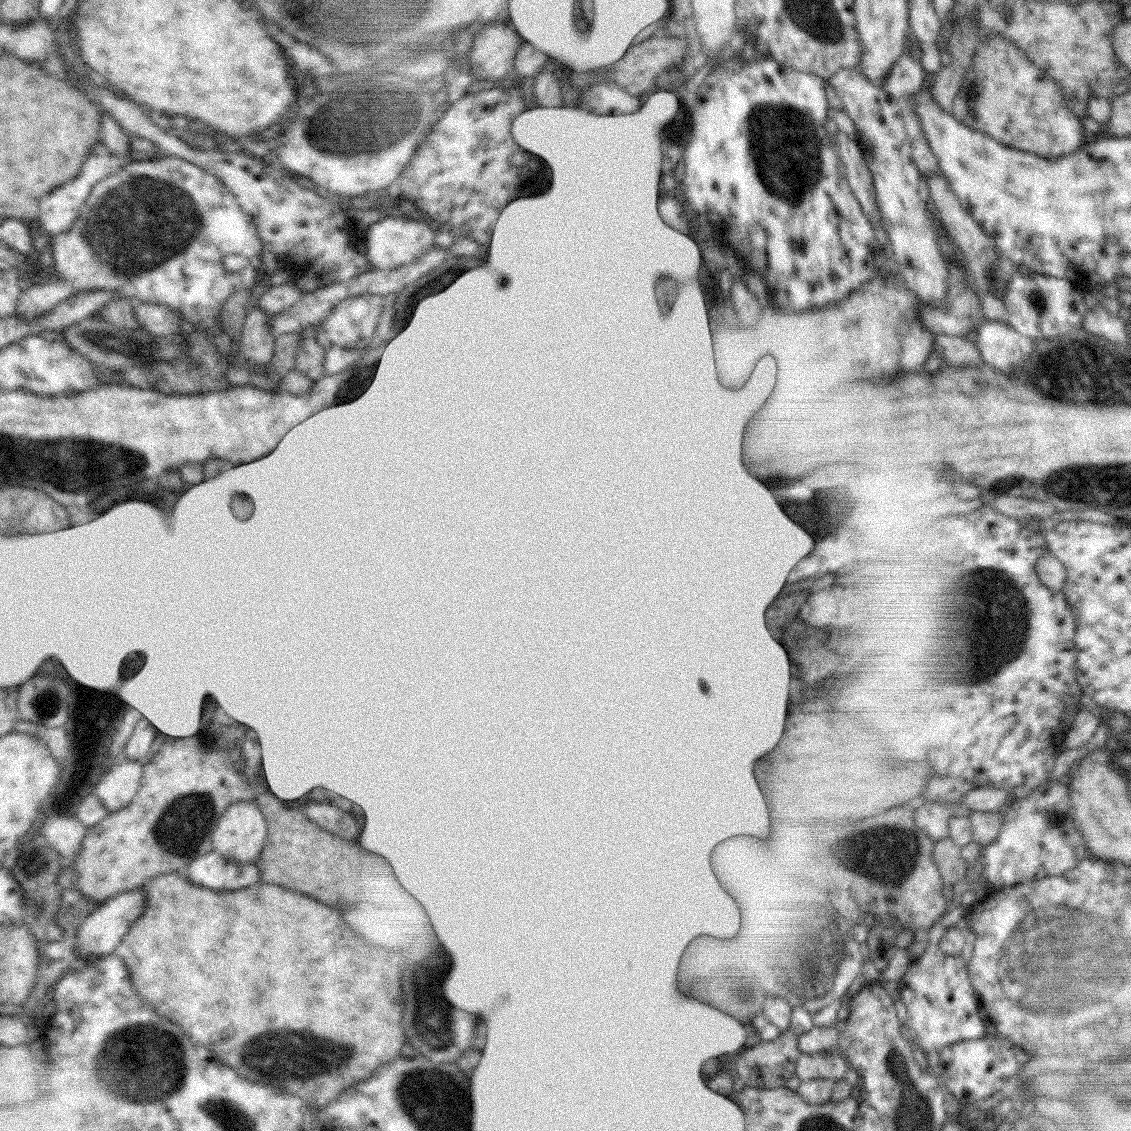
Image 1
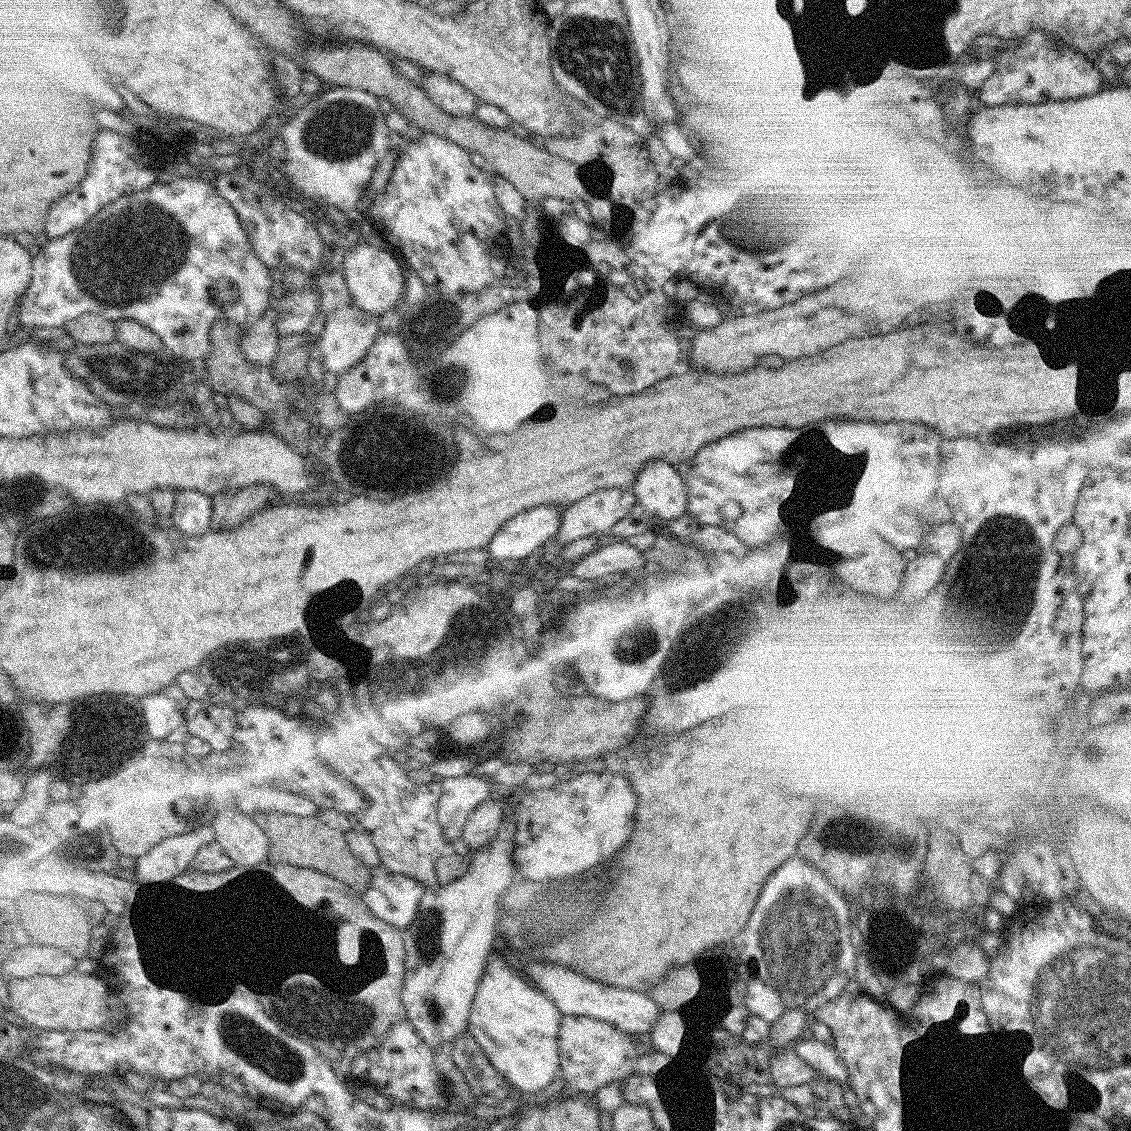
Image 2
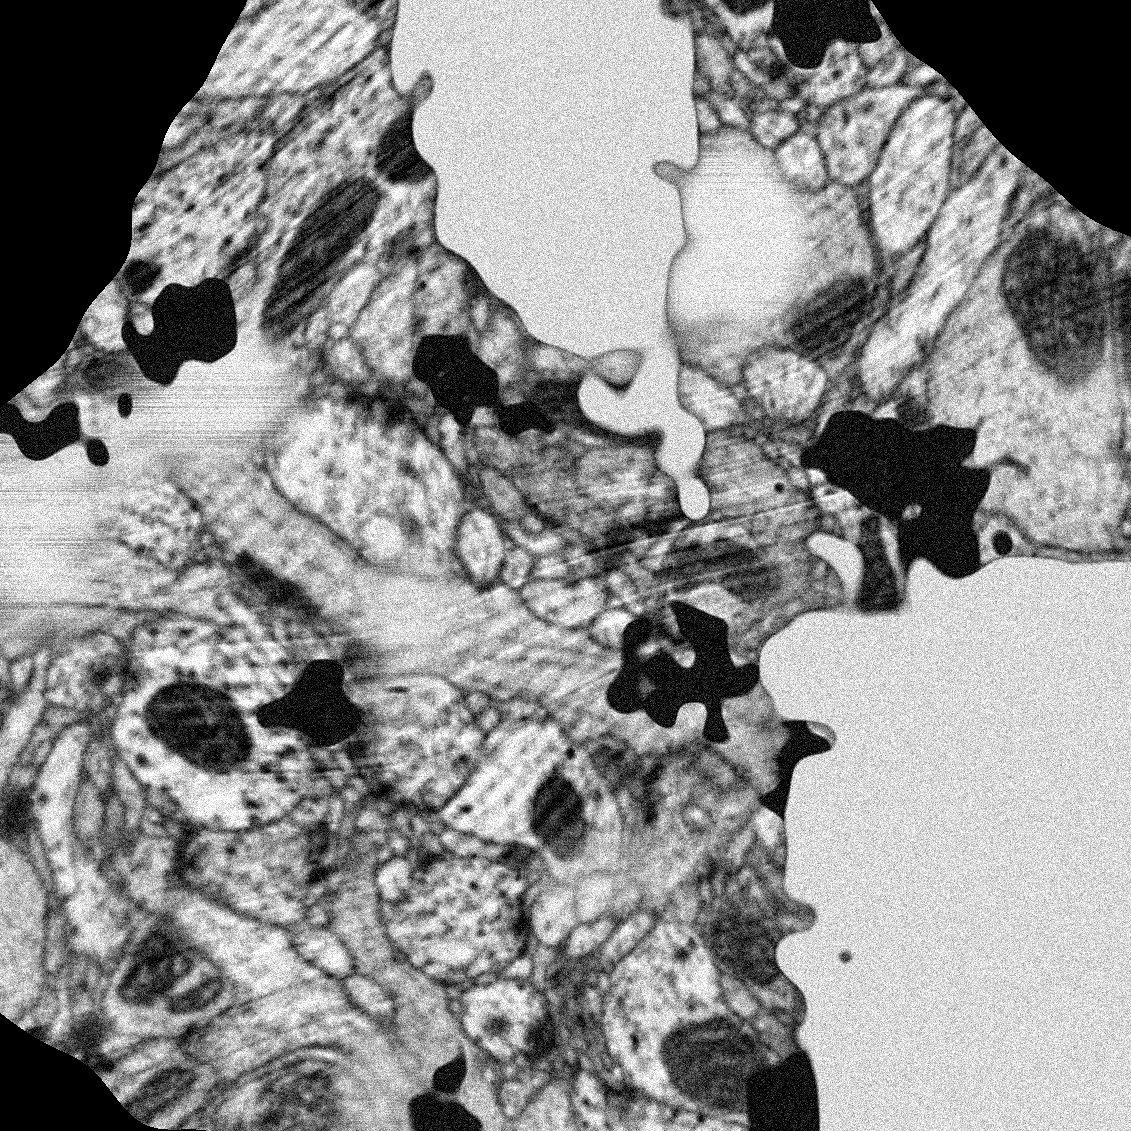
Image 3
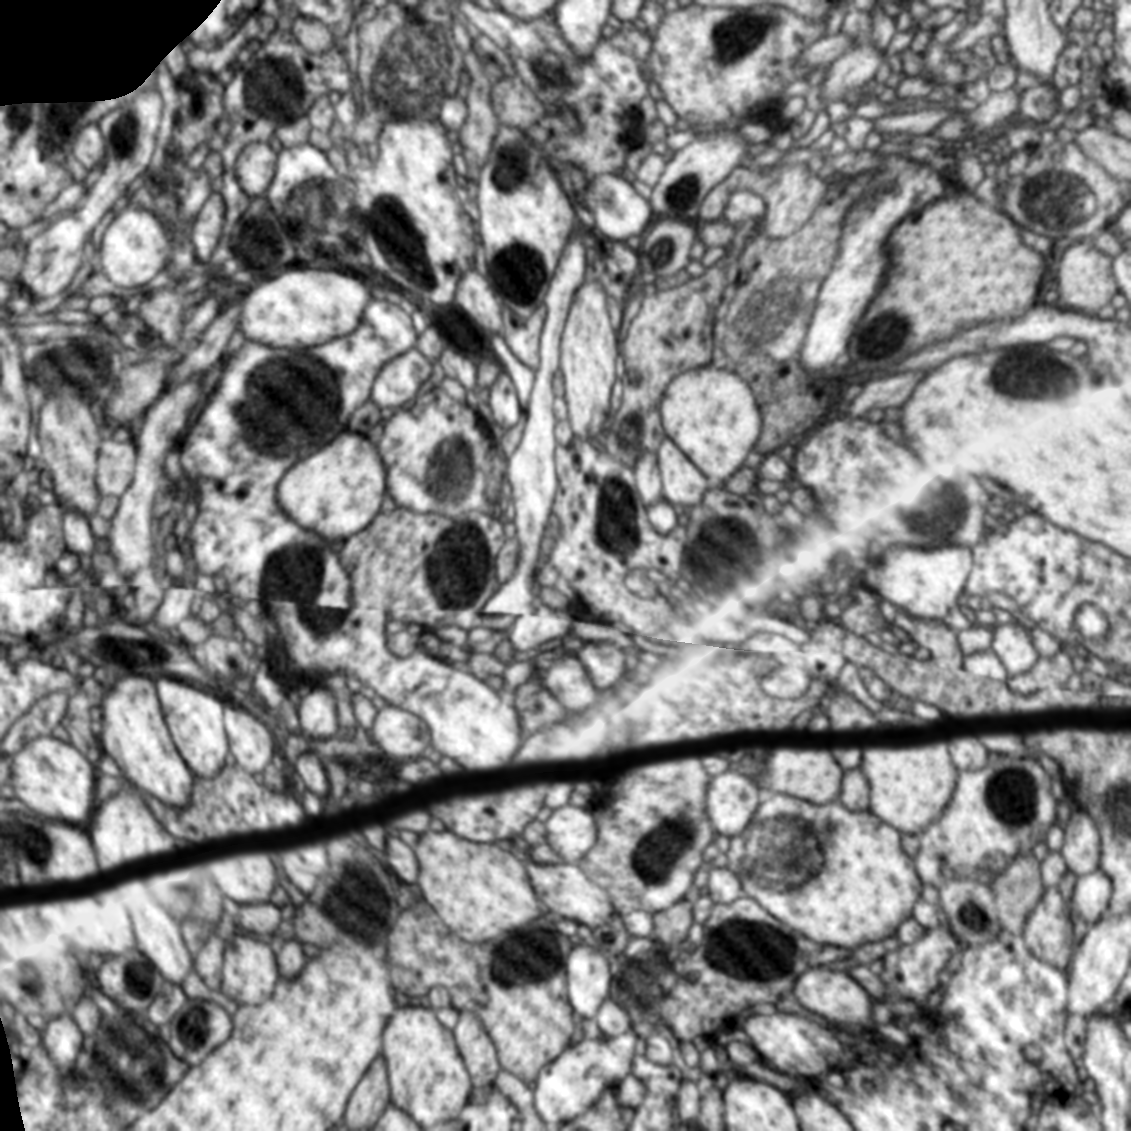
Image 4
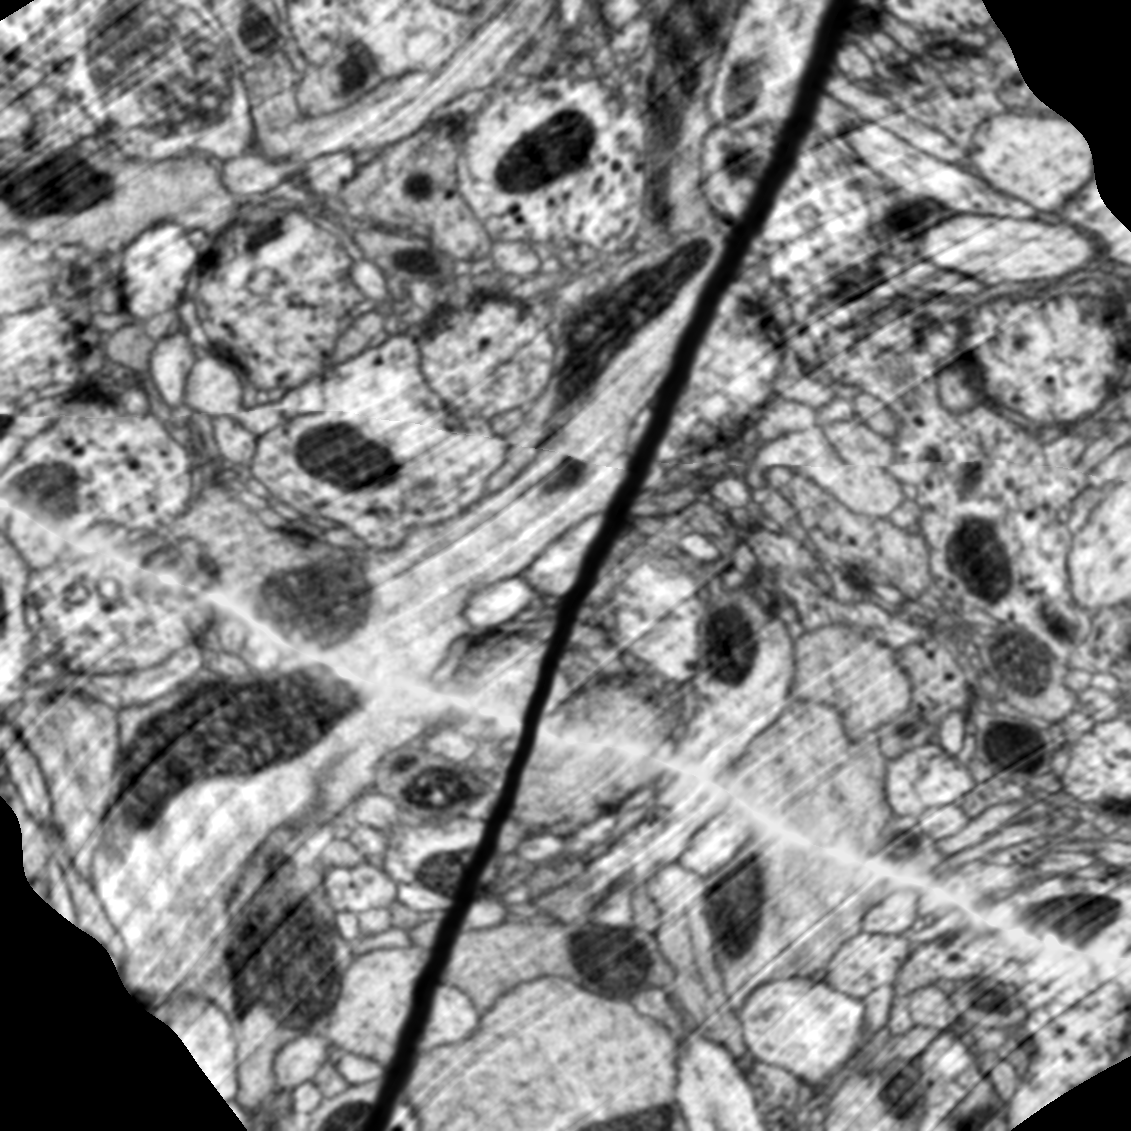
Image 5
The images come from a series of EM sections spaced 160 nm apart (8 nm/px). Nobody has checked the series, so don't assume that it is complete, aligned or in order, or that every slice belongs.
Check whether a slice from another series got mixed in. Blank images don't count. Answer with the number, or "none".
4

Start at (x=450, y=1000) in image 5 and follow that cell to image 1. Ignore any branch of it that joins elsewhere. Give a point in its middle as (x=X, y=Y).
(x=240, y=836)

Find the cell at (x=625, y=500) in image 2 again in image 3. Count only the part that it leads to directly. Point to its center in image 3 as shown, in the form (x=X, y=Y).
(x=575, y=602)

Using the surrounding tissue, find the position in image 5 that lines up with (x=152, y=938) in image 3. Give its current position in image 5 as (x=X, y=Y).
(x=395, y=71)

